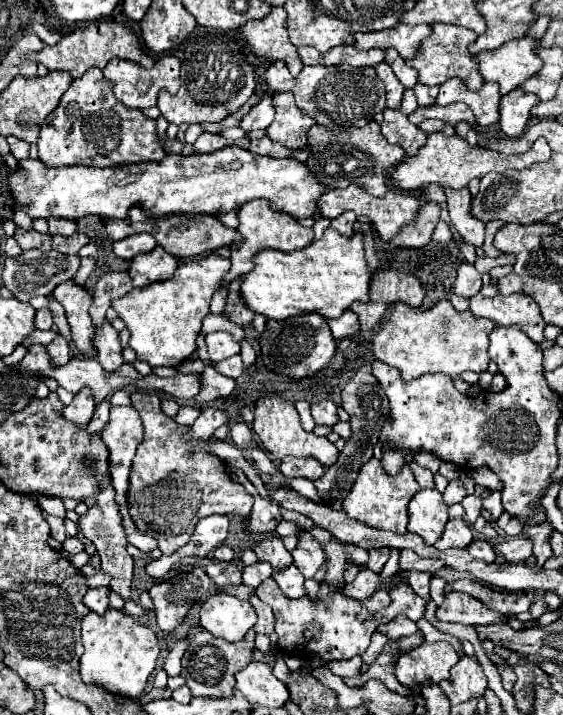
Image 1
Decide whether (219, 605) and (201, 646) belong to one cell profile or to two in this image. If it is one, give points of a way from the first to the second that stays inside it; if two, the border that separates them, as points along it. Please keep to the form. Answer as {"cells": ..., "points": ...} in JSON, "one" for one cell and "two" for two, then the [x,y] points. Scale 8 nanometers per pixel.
{"cells":"two","points":[[199,625],[201,629],[208,631],[213,637],[221,638],[221,641],[233,643],[242,640],[248,633],[248,630],[253,629]]}

